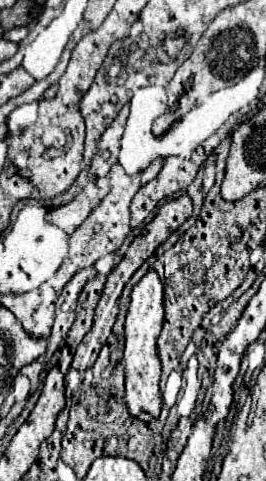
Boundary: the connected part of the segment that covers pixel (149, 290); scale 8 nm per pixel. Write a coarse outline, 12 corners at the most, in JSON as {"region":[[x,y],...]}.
{"region":[[154,270],[132,288],[124,322],[126,404],[160,416],[164,286]]}

